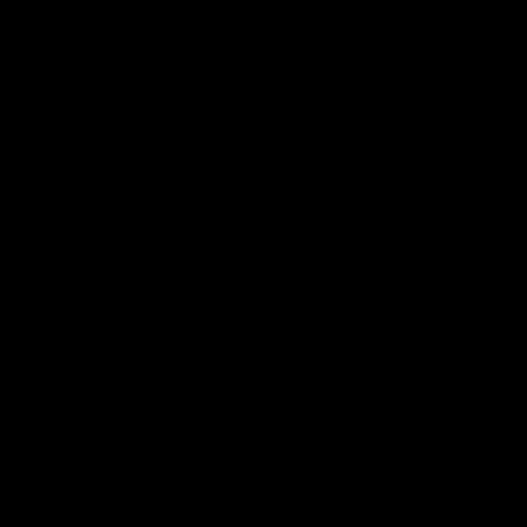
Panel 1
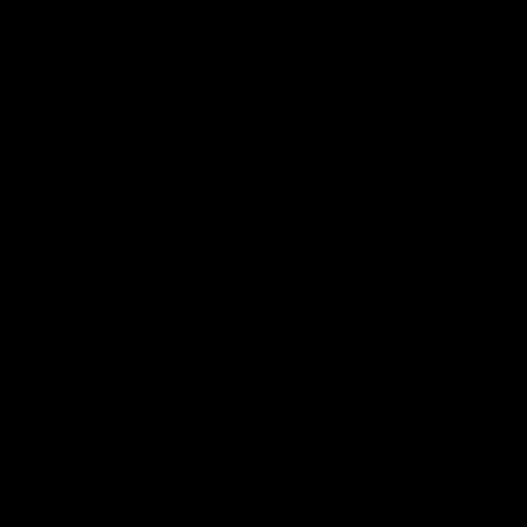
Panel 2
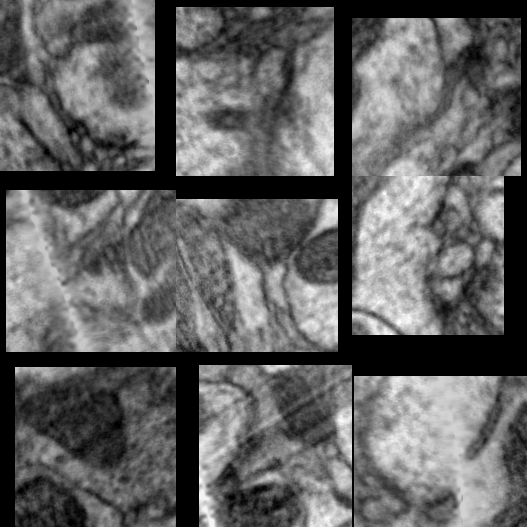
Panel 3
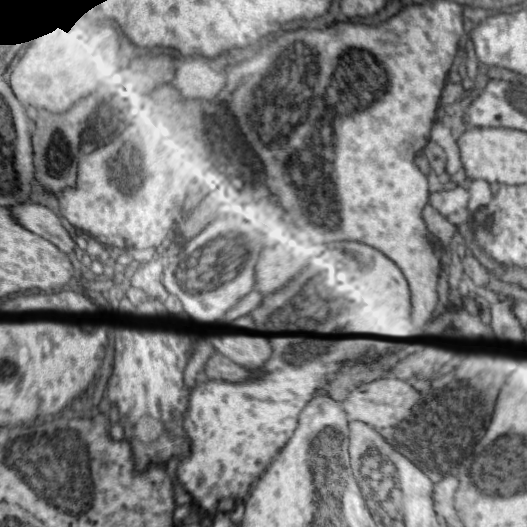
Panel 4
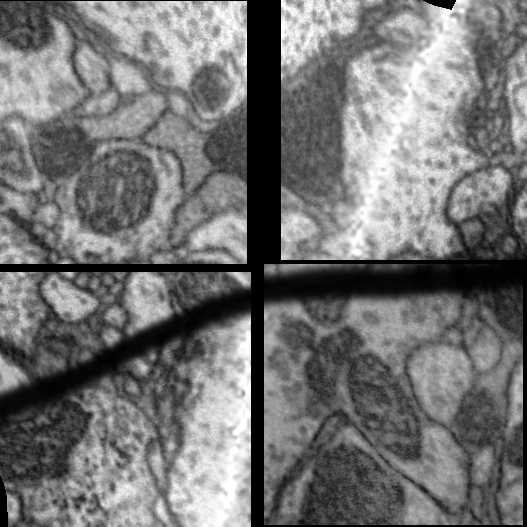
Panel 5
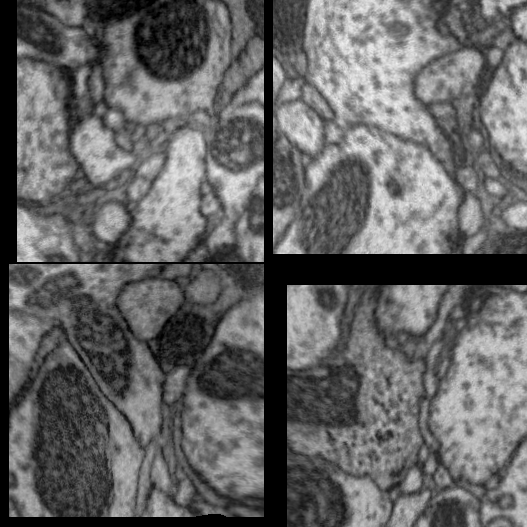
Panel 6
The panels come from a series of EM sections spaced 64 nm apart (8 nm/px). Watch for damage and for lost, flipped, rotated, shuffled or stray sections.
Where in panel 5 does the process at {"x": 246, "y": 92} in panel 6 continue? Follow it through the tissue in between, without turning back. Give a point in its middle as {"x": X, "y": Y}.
{"x": 238, "y": 232}

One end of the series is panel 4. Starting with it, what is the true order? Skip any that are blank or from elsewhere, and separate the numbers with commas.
4, 3, 6, 5

